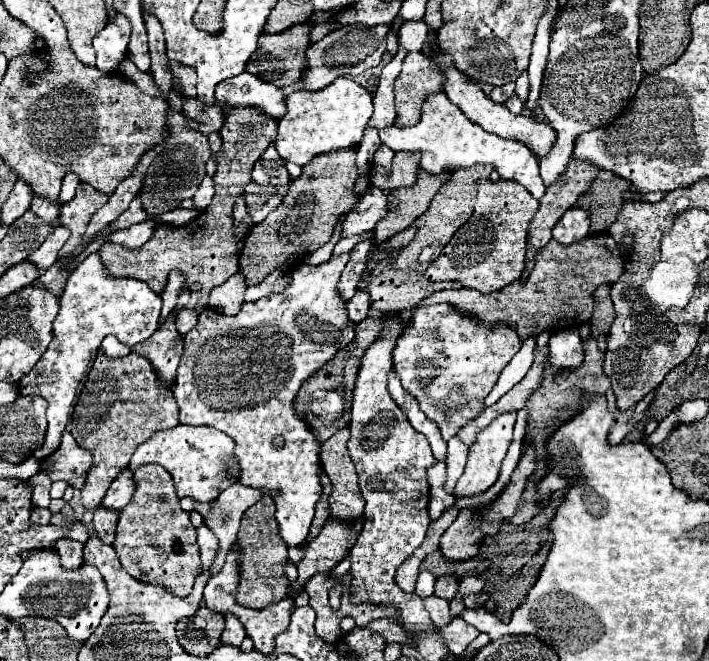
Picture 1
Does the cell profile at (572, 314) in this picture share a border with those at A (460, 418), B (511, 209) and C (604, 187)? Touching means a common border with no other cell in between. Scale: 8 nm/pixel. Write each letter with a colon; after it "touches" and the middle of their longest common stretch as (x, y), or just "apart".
A: touches (472, 317)
B: touches (487, 292)
C: touches (598, 232)

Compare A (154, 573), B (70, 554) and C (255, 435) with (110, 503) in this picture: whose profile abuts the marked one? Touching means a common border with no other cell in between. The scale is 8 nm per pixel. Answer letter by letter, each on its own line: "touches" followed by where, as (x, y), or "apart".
A: touches (131, 494)
B: apart
C: apart

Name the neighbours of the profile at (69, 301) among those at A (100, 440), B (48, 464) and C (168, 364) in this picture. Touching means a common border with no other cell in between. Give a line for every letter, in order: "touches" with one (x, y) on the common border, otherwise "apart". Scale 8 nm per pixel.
A: touches (72, 413)
B: touches (58, 447)
C: touches (144, 340)

